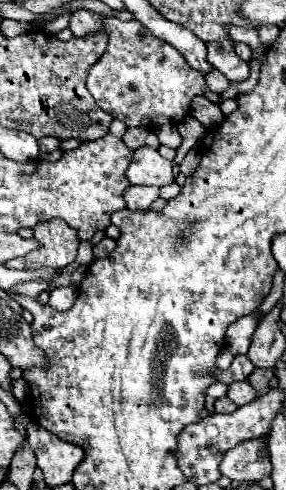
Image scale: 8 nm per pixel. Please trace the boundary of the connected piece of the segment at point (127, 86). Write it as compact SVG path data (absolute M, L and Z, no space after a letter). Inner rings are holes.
M104 16L104 32L112 46L108 46L102 58L92 66L86 80L96 104L128 128L144 126L158 130L160 126L182 122L190 112L192 98L204 96L208 90L204 74L192 70L178 50L160 42L136 20L122 22L118 18Z

